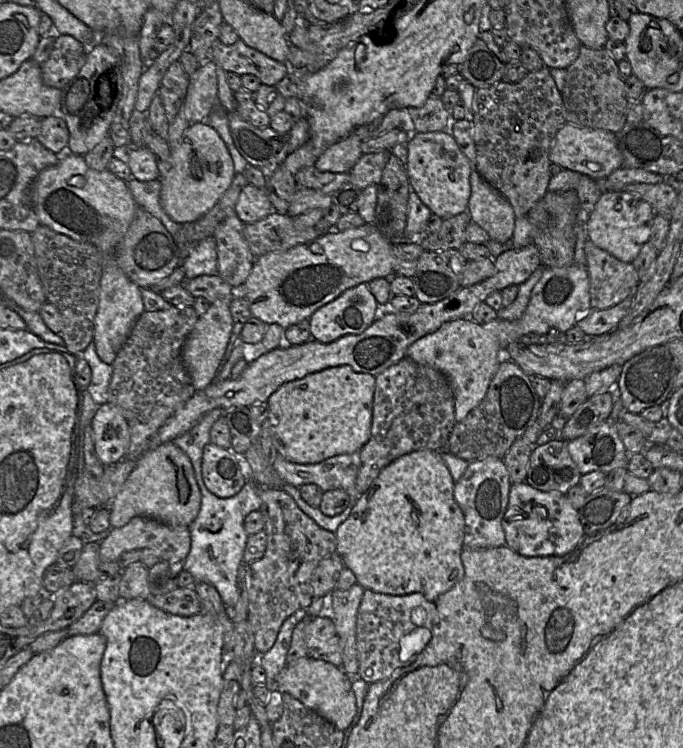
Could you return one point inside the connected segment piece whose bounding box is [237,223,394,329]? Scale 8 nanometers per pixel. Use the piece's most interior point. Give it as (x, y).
(284, 288)

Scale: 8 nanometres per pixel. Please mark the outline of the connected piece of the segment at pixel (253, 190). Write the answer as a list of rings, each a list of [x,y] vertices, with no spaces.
[[[247,184],[241,190],[234,210],[245,224],[257,222],[272,212],[277,212],[266,191],[251,184]]]

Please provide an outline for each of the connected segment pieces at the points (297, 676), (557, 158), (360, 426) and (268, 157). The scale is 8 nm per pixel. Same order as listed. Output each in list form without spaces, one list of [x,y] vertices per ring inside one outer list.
[[[311,657],[299,658],[287,663],[278,675],[275,687],[301,701],[307,708],[316,711],[338,729],[347,729],[357,713],[356,697],[352,690],[352,678],[341,668]]]
[[[568,122],[557,132],[549,159],[564,169],[576,171],[594,180],[604,180],[623,165],[615,133]]]
[[[341,365],[281,385],[267,400],[278,454],[296,464],[316,464],[336,455],[359,452],[371,437],[375,382],[375,376]]]
[[[237,112],[229,113],[229,127],[234,144],[249,165],[272,172],[277,169],[289,155],[289,137],[270,127],[256,128],[243,120]]]

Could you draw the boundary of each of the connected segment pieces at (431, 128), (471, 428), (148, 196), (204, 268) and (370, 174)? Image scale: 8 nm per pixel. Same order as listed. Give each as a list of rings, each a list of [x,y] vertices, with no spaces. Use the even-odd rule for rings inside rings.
[[[430,95],[419,108],[408,108],[414,130],[419,133],[444,131],[451,124],[451,113],[444,107],[440,97]]]
[[[504,359],[500,362],[484,399],[465,419],[454,425],[446,451],[469,462],[489,456],[503,458],[514,441],[537,421],[541,405],[542,400],[533,387],[531,377],[516,363]]]
[[[130,178],[125,182],[139,208],[146,210],[158,218],[173,239],[175,239],[175,235],[181,224],[173,221],[163,209],[160,199],[160,180],[155,179],[142,182],[135,178]]]
[[[213,237],[200,241],[182,262],[185,278],[193,279],[201,275],[217,275],[217,246]]]
[[[389,150],[363,154],[349,171],[349,183],[360,189],[372,184],[378,185],[390,155]]]

